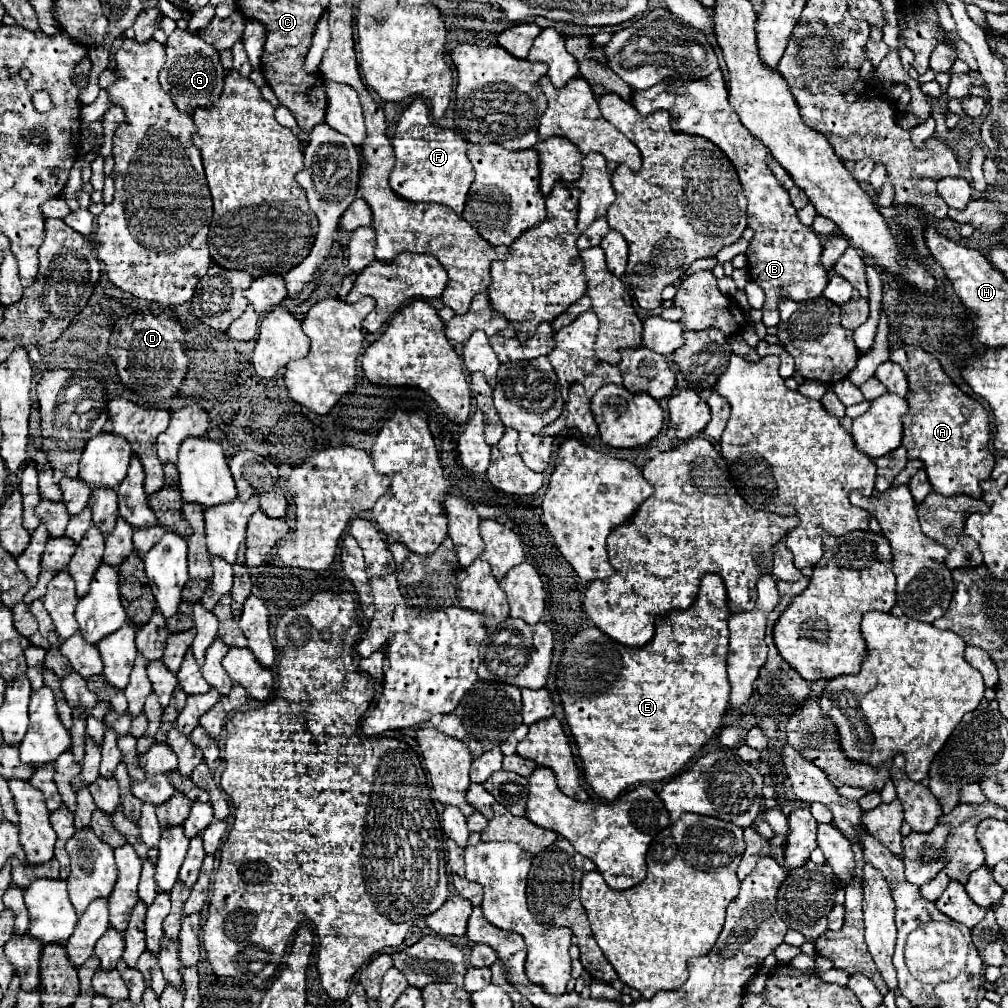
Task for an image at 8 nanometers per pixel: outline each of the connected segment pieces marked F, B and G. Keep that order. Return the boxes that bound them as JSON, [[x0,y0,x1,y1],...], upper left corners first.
[[389,98,473,216],[631,70,829,327],[159,30,225,112]]

